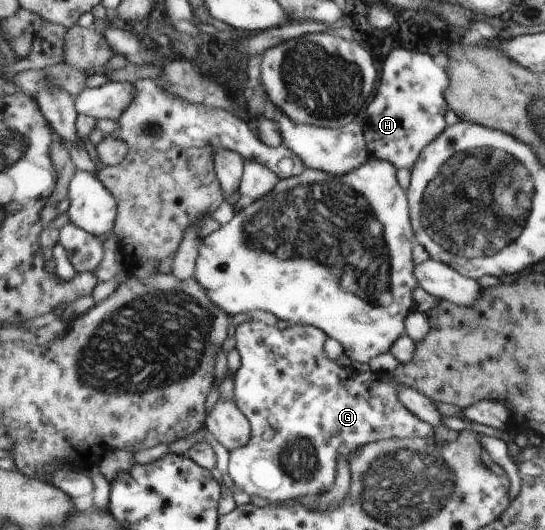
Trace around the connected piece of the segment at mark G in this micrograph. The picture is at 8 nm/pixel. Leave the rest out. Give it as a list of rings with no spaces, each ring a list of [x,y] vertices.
[[[248,318],[241,319],[239,325],[236,327],[236,350],[239,355],[239,369],[236,371],[236,393],[235,403],[239,407],[244,417],[251,423],[251,436],[249,442],[241,448],[230,452],[229,474],[237,488],[249,497],[257,496],[261,499],[267,499],[272,503],[277,503],[280,500],[291,500],[298,502],[301,497],[318,497],[327,491],[333,485],[333,477],[335,477],[335,463],[337,457],[345,457],[346,459],[352,452],[356,452],[358,448],[364,448],[366,444],[372,444],[375,441],[390,439],[395,437],[398,439],[423,439],[424,441],[434,439],[432,427],[427,422],[420,421],[415,414],[409,413],[407,409],[399,401],[397,401],[397,388],[391,375],[383,374],[377,375],[374,372],[365,371],[353,377],[353,393],[363,393],[363,395],[349,395],[347,389],[347,377],[349,373],[343,367],[337,367],[331,359],[325,357],[323,351],[323,343],[327,339],[327,335],[323,330],[312,327],[311,325],[292,325],[285,327],[285,329],[277,329],[276,326],[269,327],[258,321],[252,321]]]

